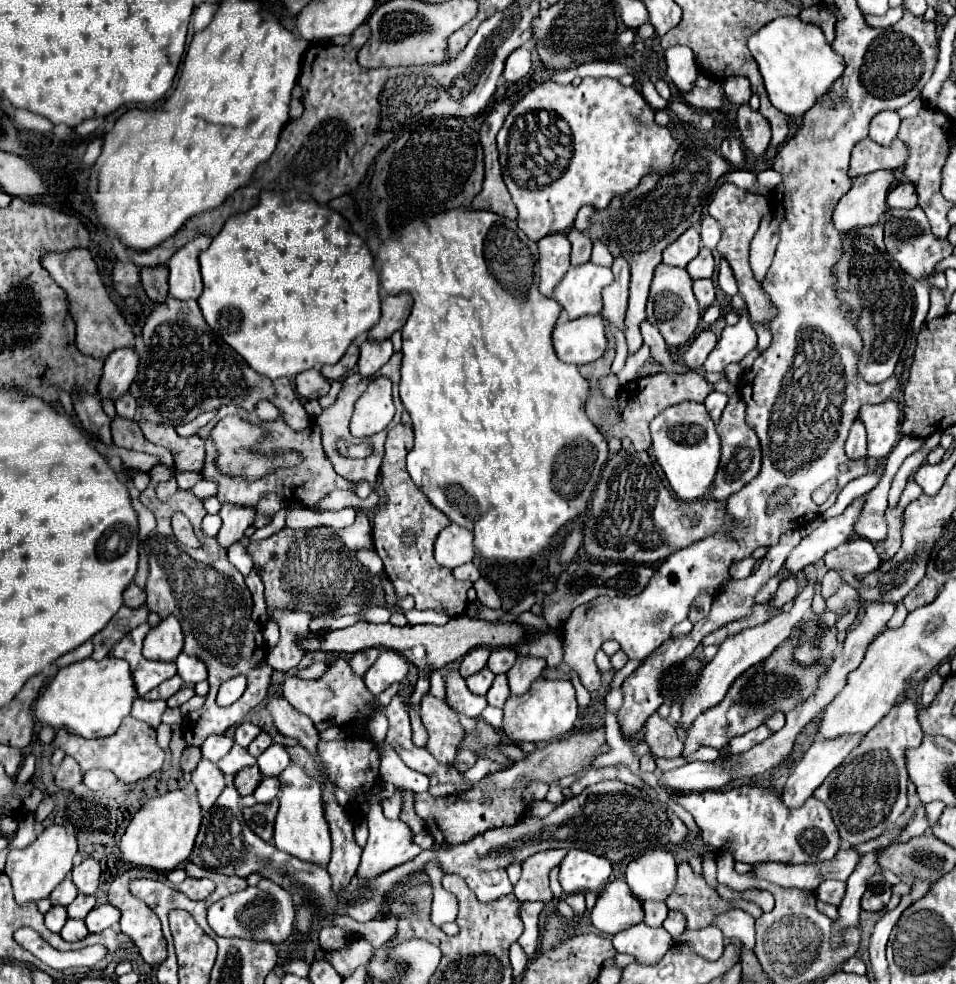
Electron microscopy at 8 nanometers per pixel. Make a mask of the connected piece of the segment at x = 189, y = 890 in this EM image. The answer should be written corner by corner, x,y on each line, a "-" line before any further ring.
186,878
182,884
176,886
180,892
184,892
186,896
193,900
204,900
206,896
210,896
210,892
214,890
214,882
212,880
194,880
194,878

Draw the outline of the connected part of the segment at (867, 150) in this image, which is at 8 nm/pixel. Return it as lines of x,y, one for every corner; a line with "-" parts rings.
866,138
860,144
856,144
848,174
850,178
856,178
874,170
896,170
902,168
904,162
906,162
906,146
900,144
898,138
890,148
880,148
880,144
874,144
870,138

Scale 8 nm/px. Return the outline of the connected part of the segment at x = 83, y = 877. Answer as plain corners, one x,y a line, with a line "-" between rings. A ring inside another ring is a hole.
94,858
82,860
80,866
72,868
72,882
80,894
94,894
100,880
100,864

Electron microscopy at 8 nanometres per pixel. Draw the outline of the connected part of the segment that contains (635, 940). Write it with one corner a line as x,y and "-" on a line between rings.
642,922
626,932
618,932
612,938
612,944
616,952
630,954
636,958
636,962
650,966
662,960
672,944
672,938
664,928
650,928

